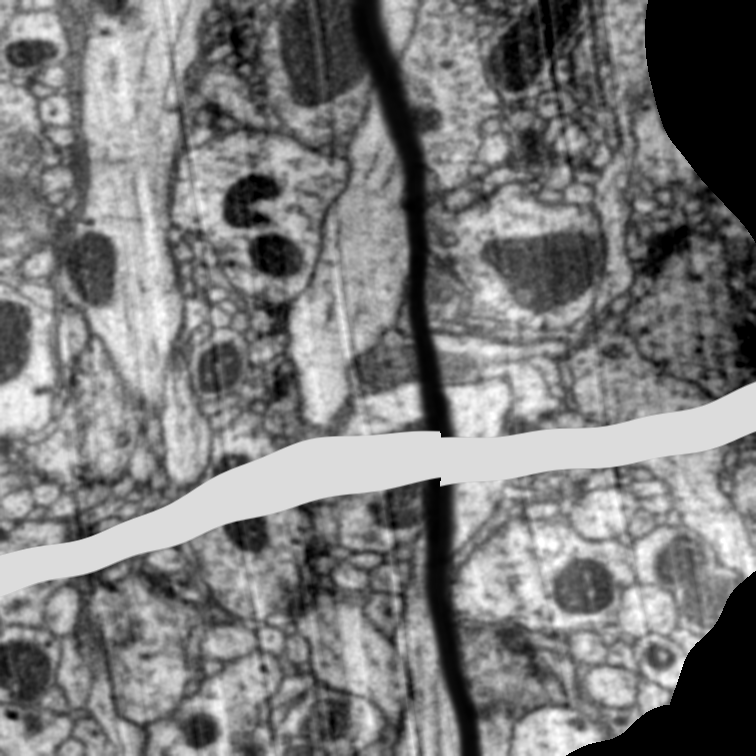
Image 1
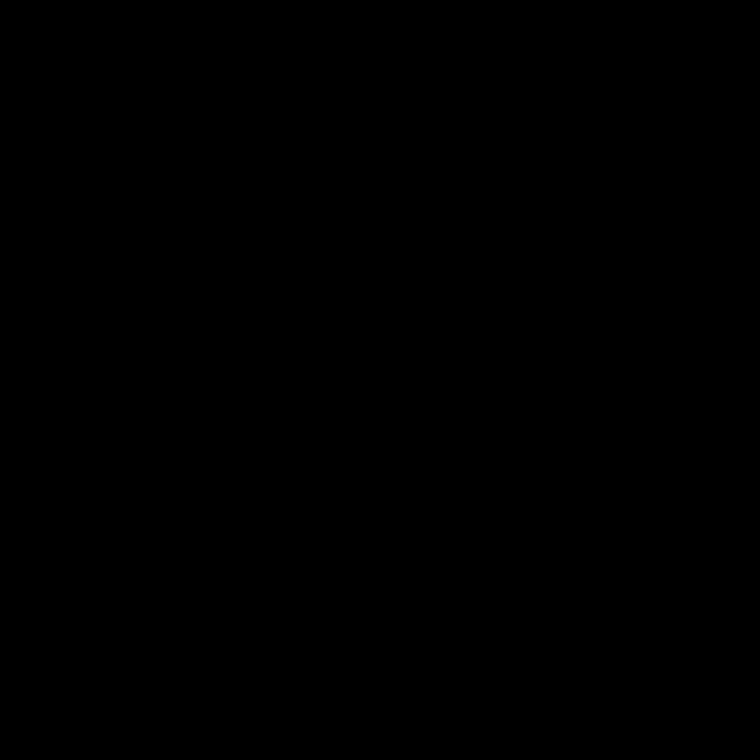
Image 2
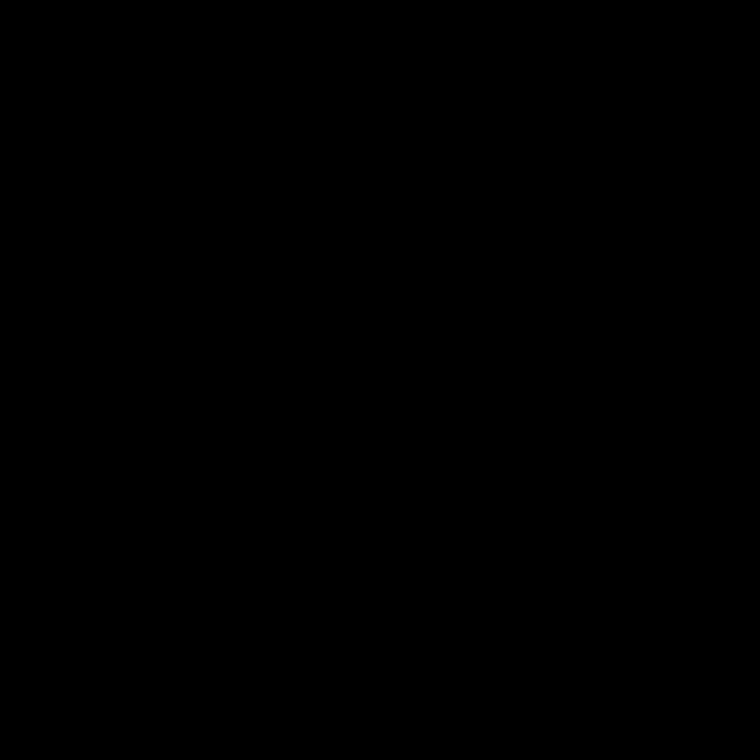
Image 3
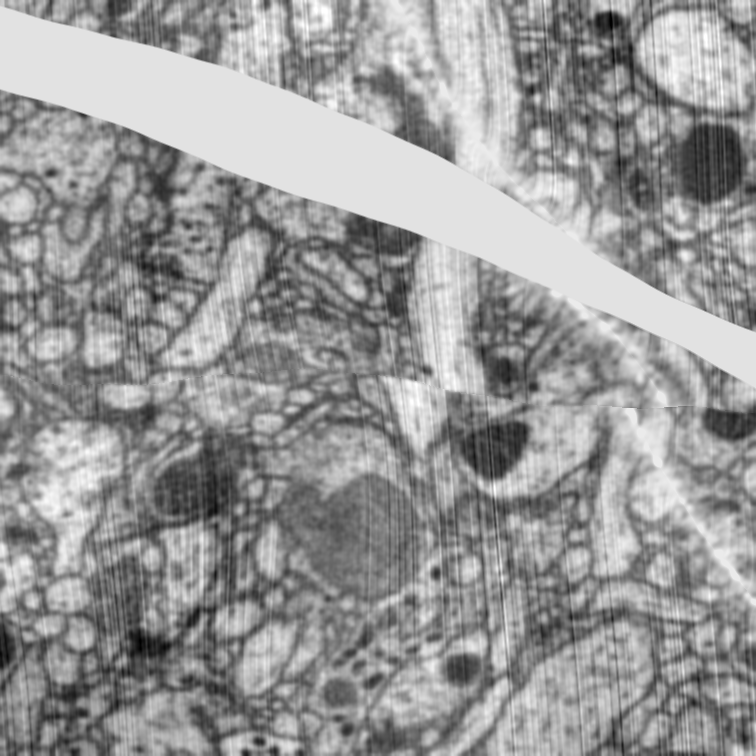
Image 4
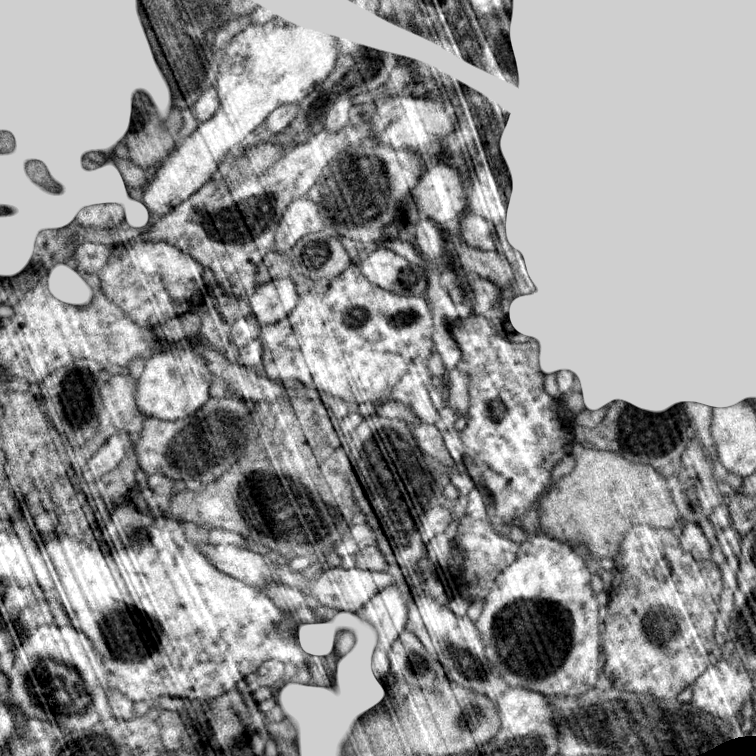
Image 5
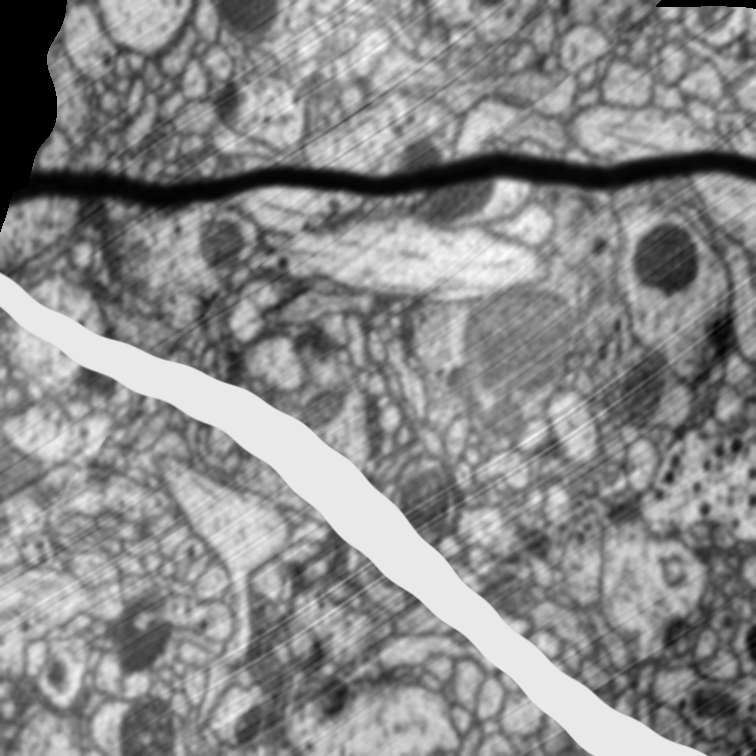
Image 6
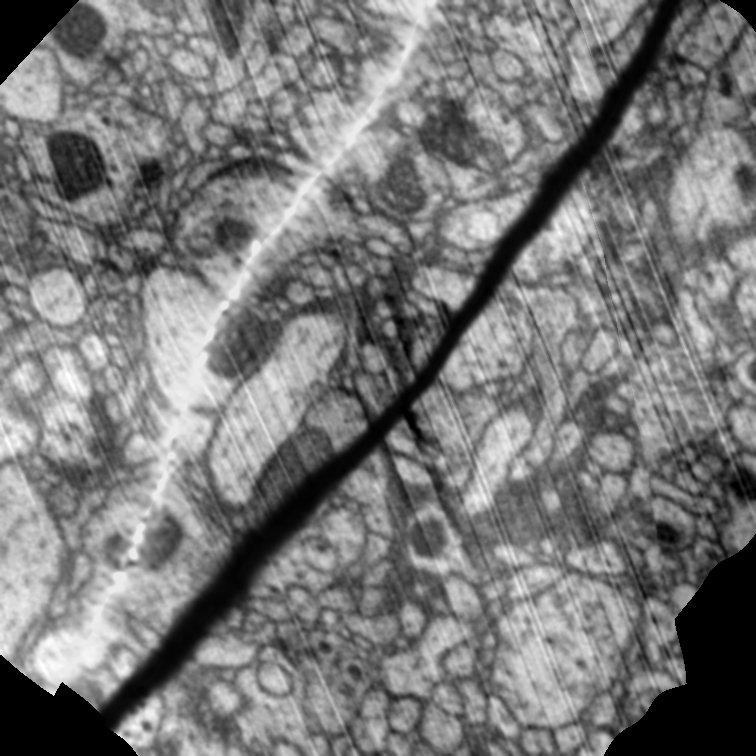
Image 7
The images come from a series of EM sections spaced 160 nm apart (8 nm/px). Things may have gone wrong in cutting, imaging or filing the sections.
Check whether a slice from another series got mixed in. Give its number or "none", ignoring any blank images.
5

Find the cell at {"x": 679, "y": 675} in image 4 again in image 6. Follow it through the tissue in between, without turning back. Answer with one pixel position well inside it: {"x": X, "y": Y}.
{"x": 701, "y": 81}

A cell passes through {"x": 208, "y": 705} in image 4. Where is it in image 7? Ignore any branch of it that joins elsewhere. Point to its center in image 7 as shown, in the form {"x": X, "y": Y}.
{"x": 265, "y": 718}

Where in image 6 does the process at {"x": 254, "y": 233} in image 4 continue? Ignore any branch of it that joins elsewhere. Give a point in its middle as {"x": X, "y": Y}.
{"x": 242, "y": 529}

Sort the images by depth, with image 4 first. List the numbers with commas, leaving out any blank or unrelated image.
4, 6, 7, 1

